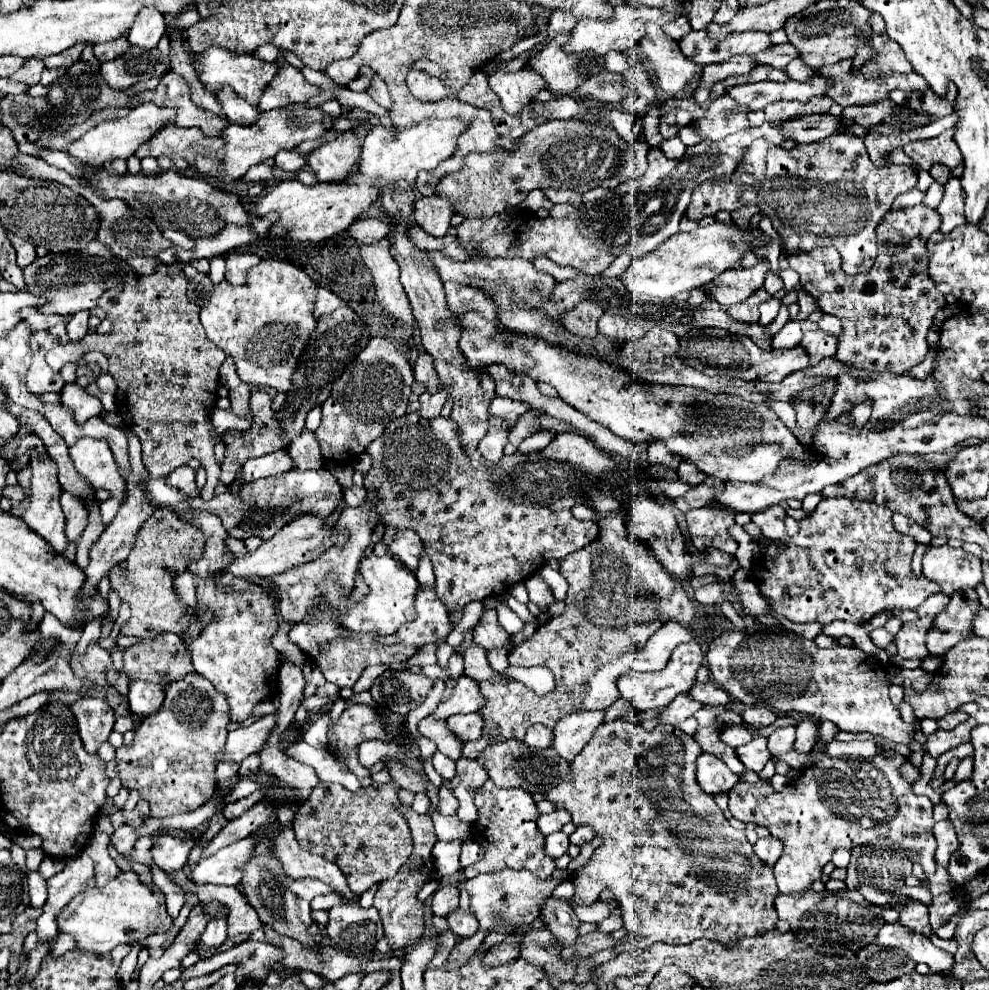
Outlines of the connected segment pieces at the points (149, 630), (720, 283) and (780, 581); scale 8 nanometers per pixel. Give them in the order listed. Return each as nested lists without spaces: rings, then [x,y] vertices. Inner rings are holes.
[[[158,509],[152,519],[146,521],[128,559],[110,569],[110,587],[122,601],[128,601],[132,609],[132,617],[128,625],[122,627],[122,635],[152,639],[160,633],[176,633],[180,639],[194,639],[202,633],[202,627],[210,623],[210,611],[196,605],[190,613],[186,603],[182,603],[176,595],[174,579],[188,571],[190,563],[202,557],[204,539],[206,537],[202,531],[198,531],[198,527],[180,521],[168,509]]]
[[[758,265],[756,269],[740,269],[740,271],[730,269],[712,283],[704,285],[704,291],[720,305],[742,303],[742,299],[746,299],[764,285],[764,275],[766,271],[762,265]]]
[[[828,499],[820,501],[814,515],[800,521],[800,533],[790,539],[784,551],[778,555],[762,555],[754,567],[752,577],[760,595],[774,607],[774,611],[790,621],[806,623],[820,621],[830,625],[832,621],[866,623],[876,613],[888,609],[916,609],[926,597],[938,593],[934,581],[924,575],[914,575],[911,562],[918,543],[894,531],[892,511],[874,503],[858,503],[856,499]]]

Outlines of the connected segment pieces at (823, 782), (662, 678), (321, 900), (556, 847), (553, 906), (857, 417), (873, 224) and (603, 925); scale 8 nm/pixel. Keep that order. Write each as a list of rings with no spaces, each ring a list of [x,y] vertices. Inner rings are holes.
[[[874,755],[856,761],[828,757],[822,763],[806,767],[806,771],[812,769],[812,777],[804,775],[798,779],[796,789],[802,791],[802,799],[796,799],[796,795],[784,797],[776,793],[770,783],[736,783],[728,793],[728,809],[734,819],[742,823],[760,823],[784,843],[786,849],[774,865],[780,893],[808,891],[810,883],[820,879],[822,867],[832,859],[838,847],[864,847],[876,837],[902,843],[910,861],[920,863],[924,873],[932,875],[936,873],[932,801],[914,795],[912,785],[898,771],[902,763],[906,763],[902,755]],[[874,801],[884,801],[884,807],[876,807]]]
[[[688,641],[688,643],[678,645],[678,649],[674,649],[668,665],[662,671],[658,671],[658,673],[628,671],[628,673],[624,673],[624,675],[620,675],[616,679],[616,685],[618,685],[620,695],[626,697],[640,711],[660,709],[660,707],[666,707],[670,701],[674,701],[676,695],[686,693],[686,691],[690,691],[694,687],[694,683],[696,683],[696,671],[702,667],[702,661],[704,661],[702,645],[696,643],[696,641]]]
[[[328,893],[328,895],[318,895],[311,901],[312,910],[328,911],[332,909],[334,905],[340,905],[342,903],[342,897],[338,893]]]
[[[562,831],[546,837],[546,853],[548,853],[550,857],[554,857],[554,859],[562,857],[562,855],[568,851],[568,845],[570,845],[568,835],[564,835]]]
[[[550,897],[542,909],[542,915],[540,915],[544,921],[546,921],[546,927],[552,931],[552,935],[558,939],[558,943],[564,945],[566,941],[566,935],[572,937],[572,935],[578,935],[578,917],[574,913],[574,909],[564,901],[564,899],[556,899],[556,897]]]
[[[862,403],[862,405],[854,407],[850,415],[844,415],[842,423],[850,423],[854,427],[862,427],[862,423],[866,423],[868,417],[870,417],[870,403]]]
[[[830,135],[816,143],[796,145],[792,151],[770,147],[760,139],[746,151],[746,163],[738,167],[734,179],[714,179],[696,187],[686,217],[698,222],[702,217],[713,216],[716,211],[734,211],[754,203],[772,219],[774,229],[784,239],[786,255],[790,255],[792,249],[834,245],[842,255],[842,269],[848,275],[858,275],[870,271],[876,261],[874,231],[888,213],[894,197],[914,189],[916,181],[918,173],[914,167],[876,167],[862,139],[852,135]]]
[[[610,915],[608,919],[604,919],[604,921],[598,923],[598,929],[600,929],[600,931],[606,931],[606,933],[614,933],[614,931],[620,929],[620,927],[624,927],[624,921],[622,921],[622,917],[618,917],[618,915]]]

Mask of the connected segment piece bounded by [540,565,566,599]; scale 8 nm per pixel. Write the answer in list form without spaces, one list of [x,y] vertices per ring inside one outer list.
[[[546,565],[546,567],[540,569],[540,575],[542,575],[542,577],[546,579],[546,583],[552,587],[556,599],[564,599],[564,597],[566,597],[566,579],[564,579],[558,571],[554,571],[554,569],[550,569],[550,565]]]

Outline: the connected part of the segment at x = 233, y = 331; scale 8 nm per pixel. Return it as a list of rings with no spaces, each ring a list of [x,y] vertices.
[[[264,259],[248,269],[246,285],[222,281],[214,285],[210,303],[200,311],[206,335],[236,363],[238,375],[246,383],[268,385],[280,393],[294,389],[292,375],[316,329],[314,317],[316,283],[290,261]]]

